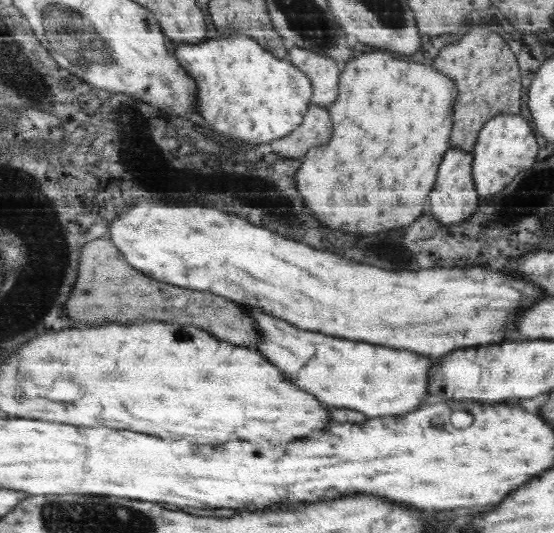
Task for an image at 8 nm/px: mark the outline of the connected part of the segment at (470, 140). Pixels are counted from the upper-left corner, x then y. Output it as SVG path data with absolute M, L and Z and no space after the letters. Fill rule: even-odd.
M484 27L472 29L470 35L464 35L458 43L452 43L440 51L434 59L434 67L438 71L446 71L458 87L462 87L462 95L458 95L458 107L454 107L454 147L462 151L472 152L477 143L477 137L482 126L495 115L520 113L520 71L516 65L516 57L508 49L506 41Z

